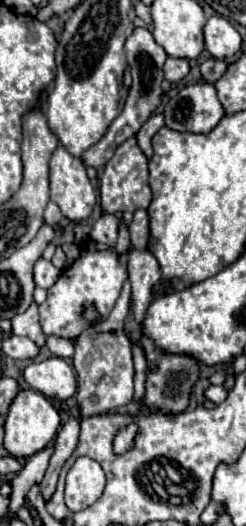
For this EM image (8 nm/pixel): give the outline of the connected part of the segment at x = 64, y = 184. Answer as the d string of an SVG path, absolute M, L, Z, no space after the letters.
M58 147L50 159L50 201L54 201L60 207L62 215L72 225L80 225L86 219L90 219L90 215L96 209L96 191L90 185L82 159L72 157L64 147Z

